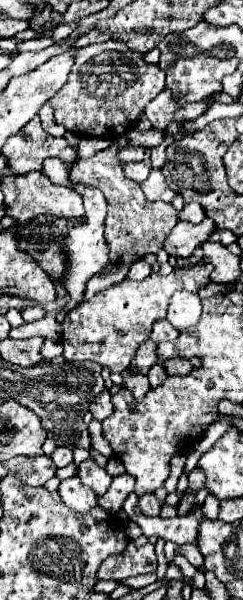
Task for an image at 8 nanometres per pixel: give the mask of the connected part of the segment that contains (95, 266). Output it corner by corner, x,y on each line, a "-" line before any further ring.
76,185
76,191
82,195
84,199
84,209
86,209
86,217
80,225
74,225
68,229
68,233
64,233
66,239
66,291
70,293
68,303
64,305
64,311
57,314
56,318
59,323
64,320
64,315
78,307
84,301
84,291
86,291
86,281
100,273
106,263
110,263
108,259
108,247
106,247
106,237
104,237
104,219
106,219
106,199
102,195
102,191
94,189
94,187
86,187
86,185

